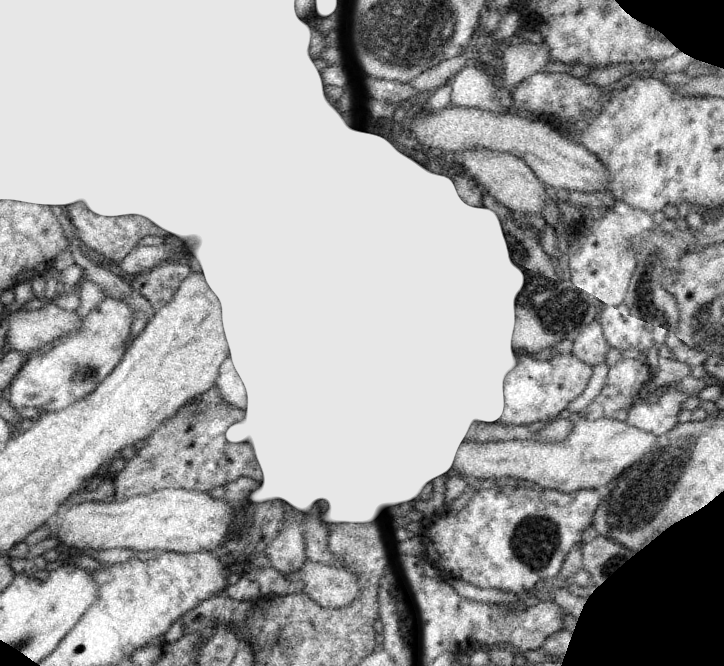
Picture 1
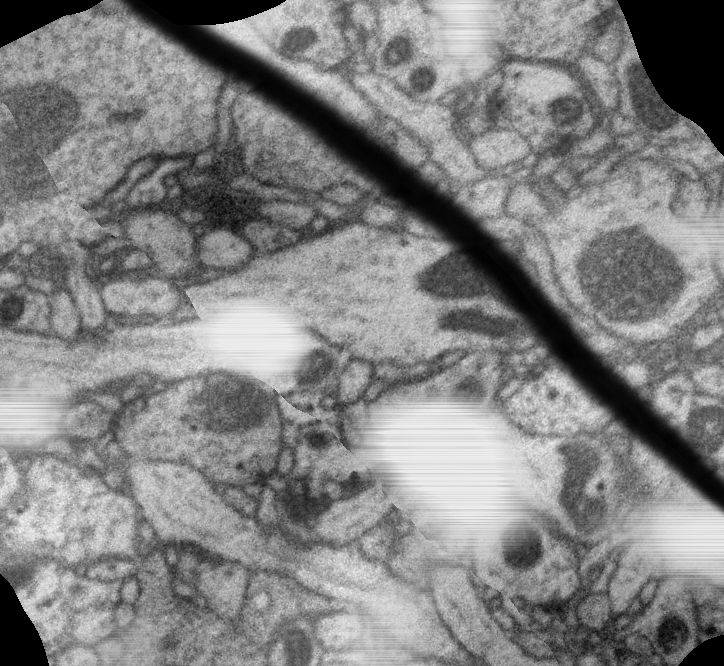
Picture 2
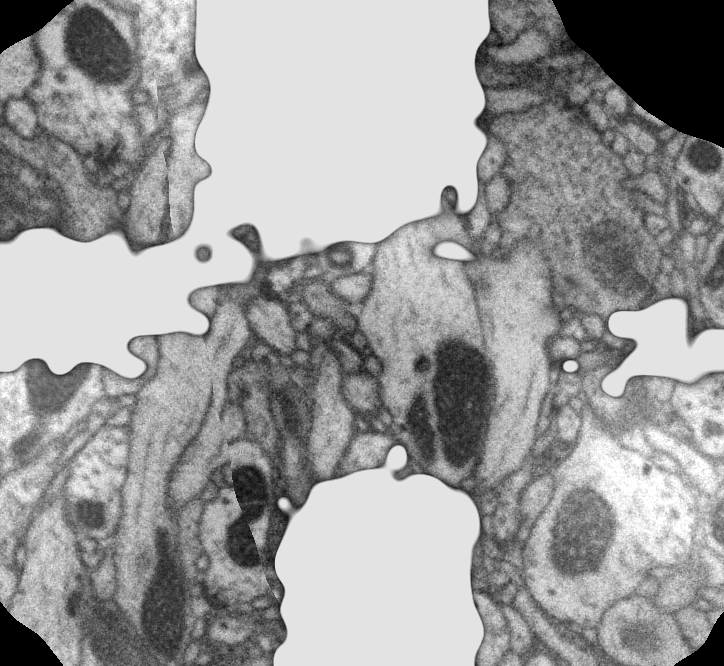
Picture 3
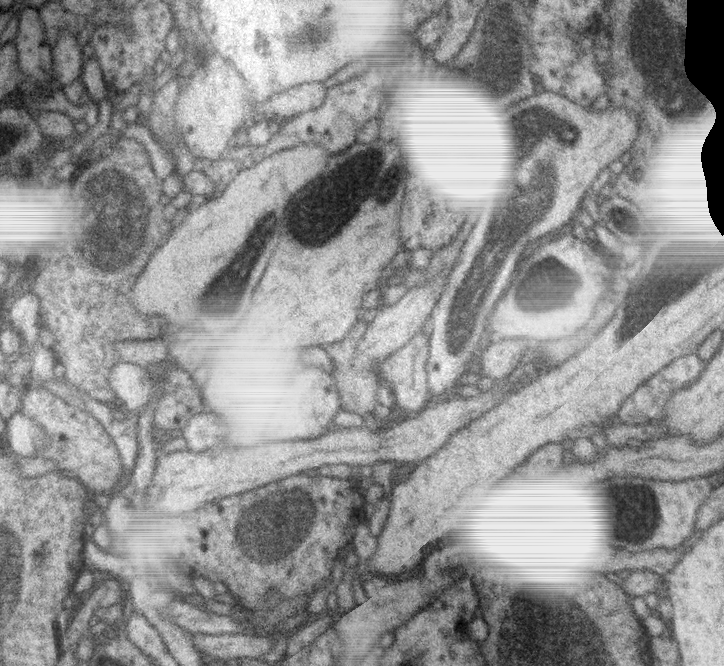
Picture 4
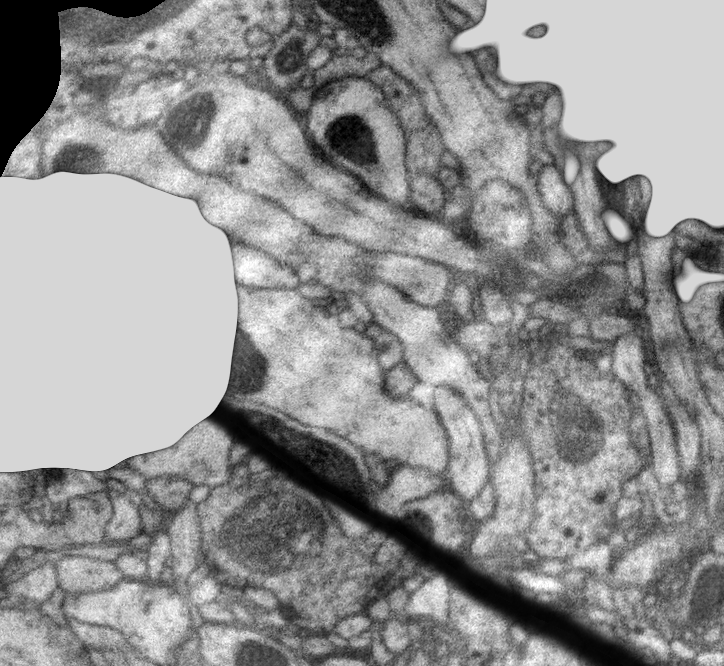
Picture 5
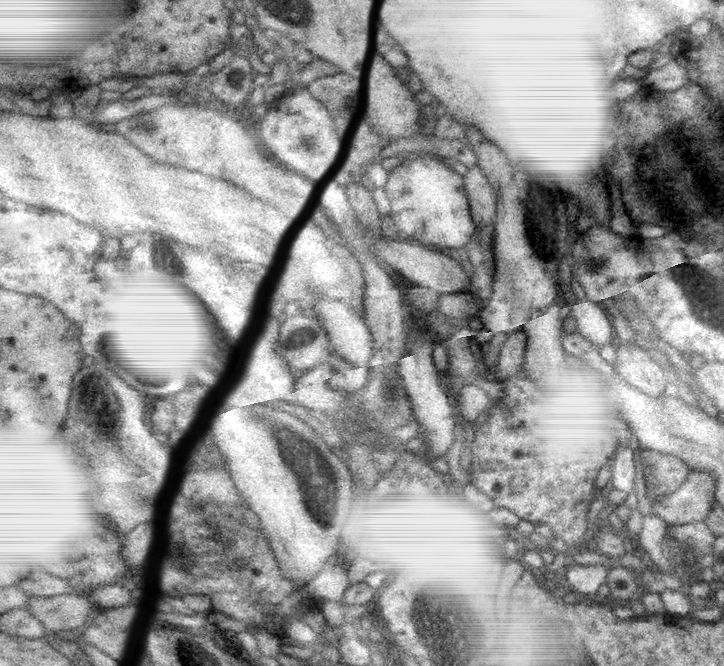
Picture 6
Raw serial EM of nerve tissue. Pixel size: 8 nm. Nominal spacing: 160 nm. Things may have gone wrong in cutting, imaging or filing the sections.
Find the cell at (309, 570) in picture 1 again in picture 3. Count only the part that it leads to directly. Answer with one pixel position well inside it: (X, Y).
(145, 213)

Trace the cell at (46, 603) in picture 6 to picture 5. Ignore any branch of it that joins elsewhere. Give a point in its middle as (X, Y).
(75, 573)

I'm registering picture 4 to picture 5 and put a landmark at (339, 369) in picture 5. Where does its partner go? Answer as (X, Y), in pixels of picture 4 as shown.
(320, 296)

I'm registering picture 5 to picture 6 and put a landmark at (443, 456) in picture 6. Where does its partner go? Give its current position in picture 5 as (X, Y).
(469, 477)

